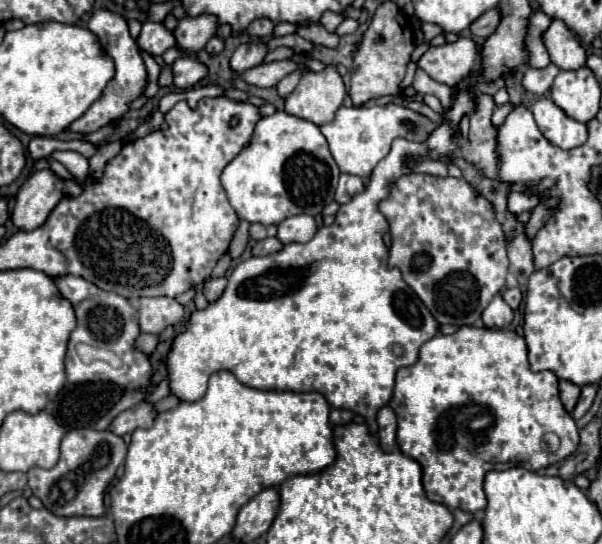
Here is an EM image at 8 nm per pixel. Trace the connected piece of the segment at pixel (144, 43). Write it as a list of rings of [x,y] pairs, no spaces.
[[[144,22],[142,24],[142,32],[136,40],[138,48],[148,52],[150,56],[162,56],[168,48],[172,48],[176,42],[174,42],[174,36],[172,32],[168,32],[162,24],[156,24],[156,22]]]

